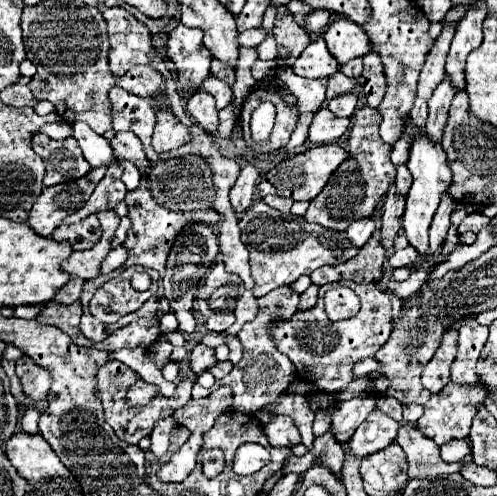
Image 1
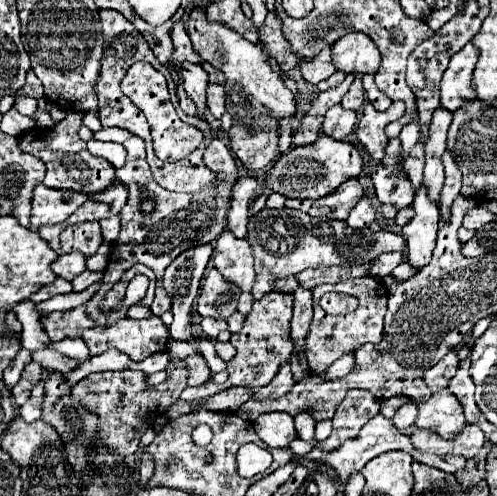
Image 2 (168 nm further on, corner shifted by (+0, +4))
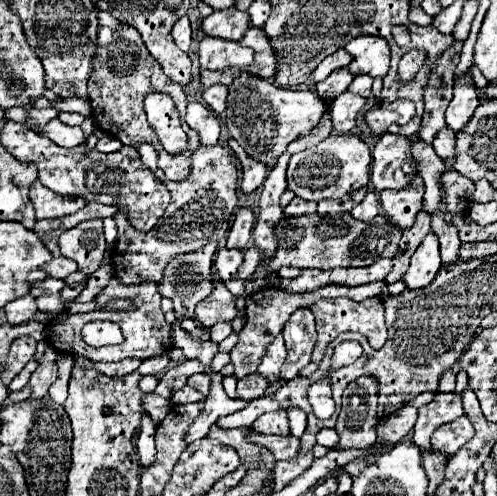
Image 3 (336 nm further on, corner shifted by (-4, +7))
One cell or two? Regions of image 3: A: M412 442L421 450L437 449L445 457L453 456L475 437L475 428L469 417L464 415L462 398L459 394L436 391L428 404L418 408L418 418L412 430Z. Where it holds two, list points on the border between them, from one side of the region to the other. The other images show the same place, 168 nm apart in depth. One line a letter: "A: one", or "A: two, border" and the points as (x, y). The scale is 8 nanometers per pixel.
A: two, border (464, 415), (439, 425), (432, 432), (429, 438), (432, 448)

